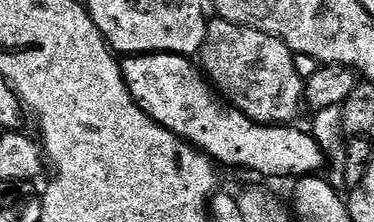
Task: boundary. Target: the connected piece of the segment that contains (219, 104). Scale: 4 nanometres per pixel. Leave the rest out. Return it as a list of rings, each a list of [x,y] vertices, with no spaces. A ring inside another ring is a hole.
[[[148,52],[127,55],[121,65],[122,77],[146,115],[176,134],[179,140],[194,145],[215,165],[251,168],[262,176],[291,178],[323,171],[322,163],[327,163],[328,157],[309,131],[301,132],[294,128],[298,126],[284,124],[257,124],[215,91],[193,59],[171,52]]]

